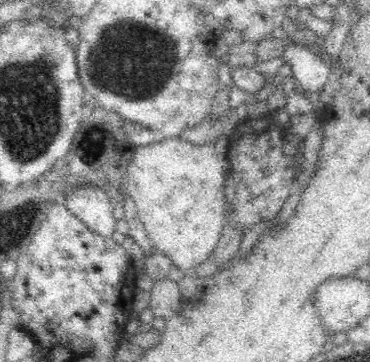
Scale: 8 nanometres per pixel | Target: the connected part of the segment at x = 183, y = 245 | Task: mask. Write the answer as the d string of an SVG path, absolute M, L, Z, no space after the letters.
M165 136L148 144L130 149L123 172L122 190L135 203L138 219L148 232L157 251L169 257L172 266L187 274L204 274L203 263L212 256L221 236L225 220L225 170L228 168L228 137L218 136L214 141L196 145L180 137Z

